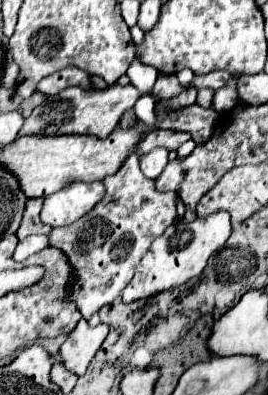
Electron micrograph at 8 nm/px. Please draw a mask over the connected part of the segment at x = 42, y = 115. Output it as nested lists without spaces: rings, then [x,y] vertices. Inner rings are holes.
[[[113,84],[105,90],[83,90],[79,86],[71,86],[71,88],[61,90],[55,96],[49,96],[41,106],[37,106],[31,112],[31,116],[25,120],[17,138],[31,136],[31,134],[47,134],[47,136],[93,134],[97,138],[105,138],[115,130],[121,114],[135,106],[137,98],[139,98],[139,92],[133,84],[129,84],[129,86]]]

